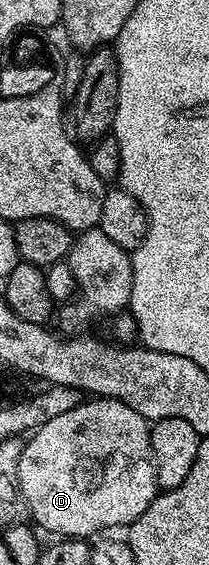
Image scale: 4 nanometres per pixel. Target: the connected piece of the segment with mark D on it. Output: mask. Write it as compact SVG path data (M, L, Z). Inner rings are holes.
M112 397L84 400L83 404L73 407L73 411L65 411L65 415L57 415L57 419L49 419L26 438L21 459L19 460L19 492L23 494L23 501L27 505L30 520L36 521L43 529L51 533L59 533L63 539L91 539L96 535L103 535L106 529L115 529L118 525L129 527L149 507L149 503L157 495L155 484L155 465L151 462L151 425L133 411L133 407L125 407L125 403L113 400Z

